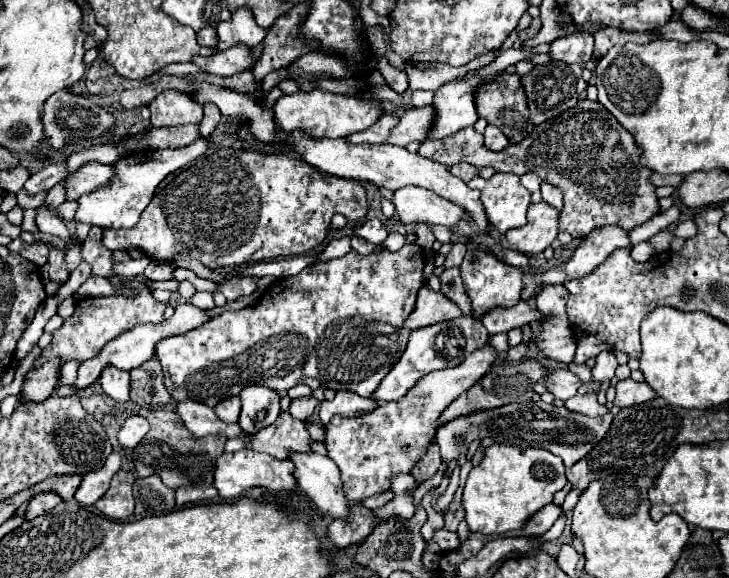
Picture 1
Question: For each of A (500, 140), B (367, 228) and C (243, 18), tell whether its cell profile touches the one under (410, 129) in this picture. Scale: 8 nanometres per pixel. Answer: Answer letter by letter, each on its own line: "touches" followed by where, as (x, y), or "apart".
A: apart
B: apart
C: apart

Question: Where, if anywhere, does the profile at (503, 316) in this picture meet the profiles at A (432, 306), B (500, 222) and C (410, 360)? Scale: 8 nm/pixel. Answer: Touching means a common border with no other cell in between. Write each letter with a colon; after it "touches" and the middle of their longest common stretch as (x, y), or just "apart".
A: apart
B: apart
C: touches (484, 327)

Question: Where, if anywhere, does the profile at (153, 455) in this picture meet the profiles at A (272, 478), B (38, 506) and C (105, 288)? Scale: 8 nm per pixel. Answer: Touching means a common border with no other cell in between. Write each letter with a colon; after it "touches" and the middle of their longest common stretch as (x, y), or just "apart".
A: touches (215, 467)
B: apart
C: apart

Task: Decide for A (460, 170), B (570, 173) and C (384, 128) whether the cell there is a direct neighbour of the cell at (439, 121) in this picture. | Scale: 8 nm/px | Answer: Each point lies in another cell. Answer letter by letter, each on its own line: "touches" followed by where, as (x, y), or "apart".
A: apart
B: touches (449, 135)
C: apart

